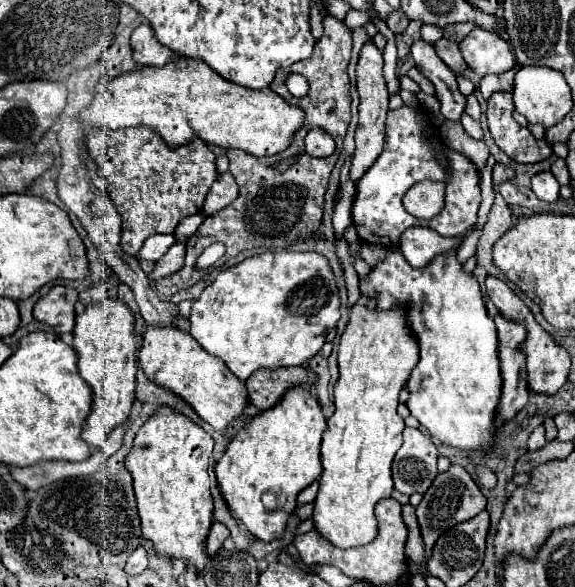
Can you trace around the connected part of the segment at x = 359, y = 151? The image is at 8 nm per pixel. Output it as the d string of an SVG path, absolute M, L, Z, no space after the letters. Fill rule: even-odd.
M369 41L359 55L359 63L357 63L357 91L361 97L359 103L359 123L357 123L357 131L355 131L355 153L351 159L351 171L349 177L353 183L357 183L363 173L375 163L375 159L381 155L383 151L383 137L385 137L385 115L389 111L387 103L389 103L389 93L385 87L385 79L383 79L383 55L381 51Z

